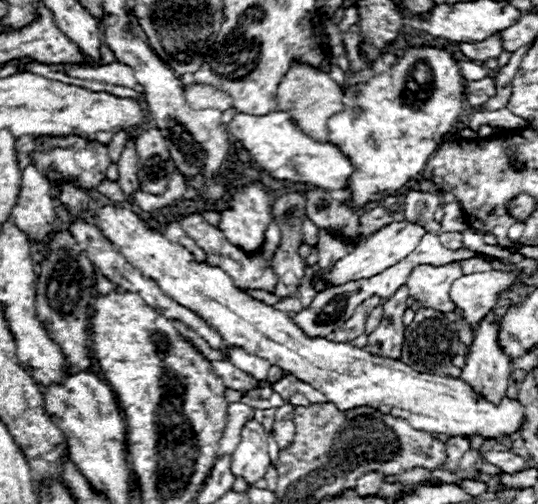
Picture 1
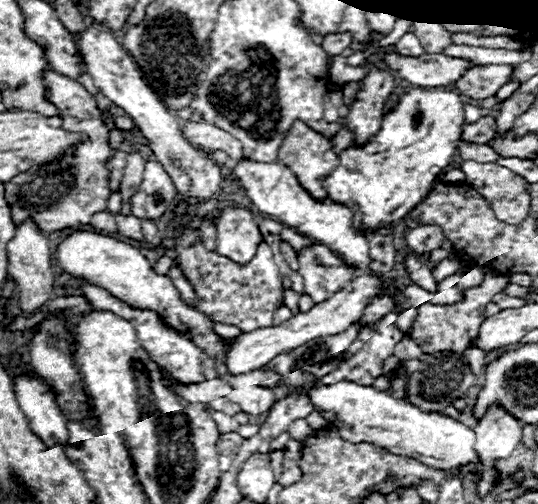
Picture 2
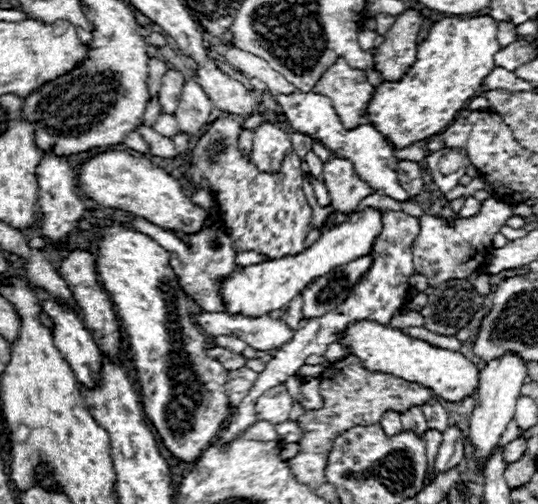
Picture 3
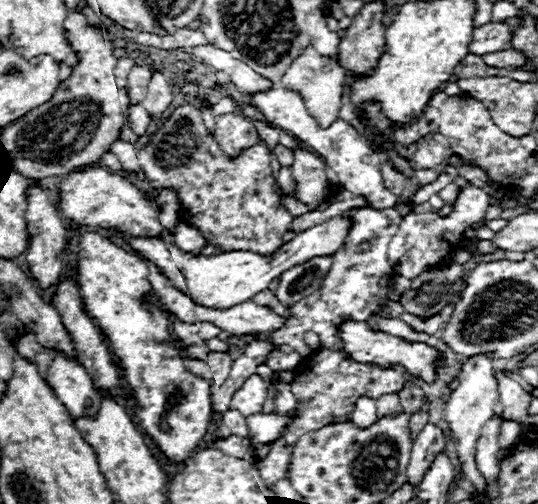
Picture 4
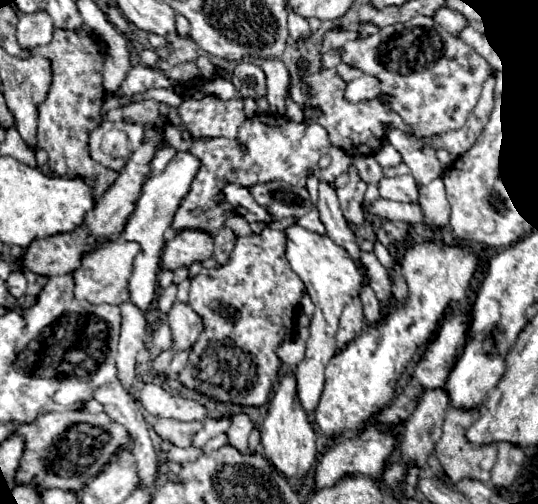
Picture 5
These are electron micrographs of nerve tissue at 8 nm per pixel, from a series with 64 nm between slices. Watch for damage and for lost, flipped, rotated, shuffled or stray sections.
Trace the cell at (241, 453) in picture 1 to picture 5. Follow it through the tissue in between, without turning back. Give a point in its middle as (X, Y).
(400, 187)

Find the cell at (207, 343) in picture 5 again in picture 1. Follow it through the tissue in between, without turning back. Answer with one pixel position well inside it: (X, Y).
(251, 271)

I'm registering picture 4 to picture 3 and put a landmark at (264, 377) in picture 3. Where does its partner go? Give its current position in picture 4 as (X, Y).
(239, 366)

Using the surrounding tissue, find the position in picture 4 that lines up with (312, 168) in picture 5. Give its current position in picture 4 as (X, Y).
(311, 323)

